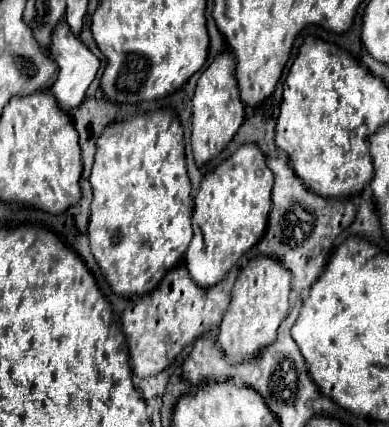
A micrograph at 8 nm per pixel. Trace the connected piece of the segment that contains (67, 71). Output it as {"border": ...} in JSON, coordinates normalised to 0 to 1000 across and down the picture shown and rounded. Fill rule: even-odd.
{"border":[[[154,52],[149,66],[139,70],[134,103],[129,103],[129,131],[149,150],[149,183],[144,183],[144,192],[134,201],[134,220],[139,220],[144,239],[149,239],[149,248],[165,262],[180,262],[180,258],[201,253],[216,239],[221,211],[237,197],[237,187],[247,183],[247,169],[257,159],[257,141],[206,98],[206,89],[195,89],[180,75],[170,52]]]}

